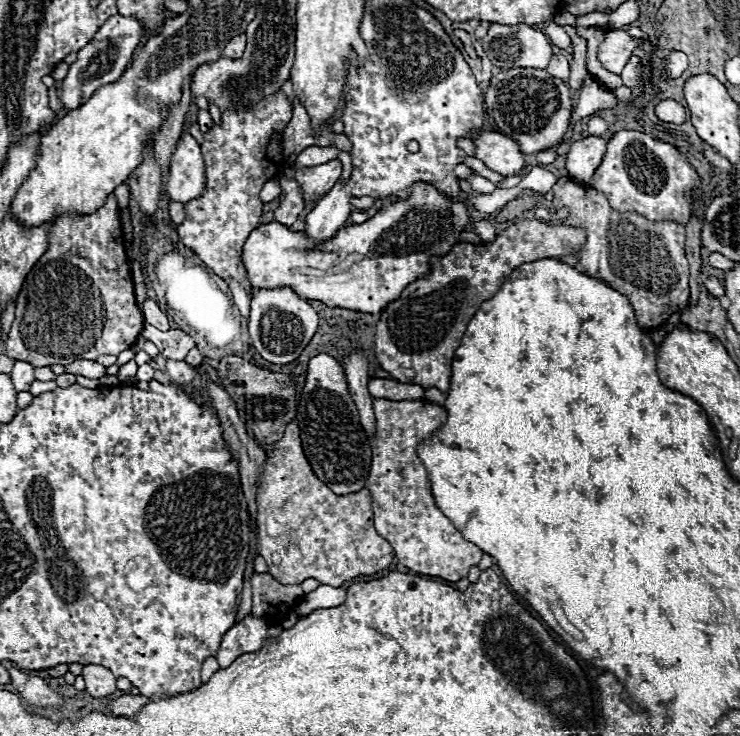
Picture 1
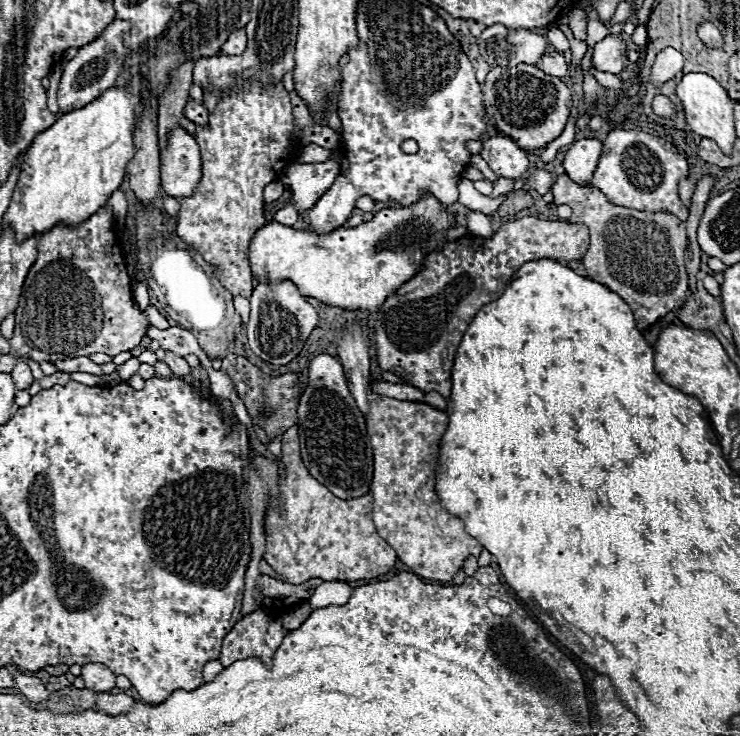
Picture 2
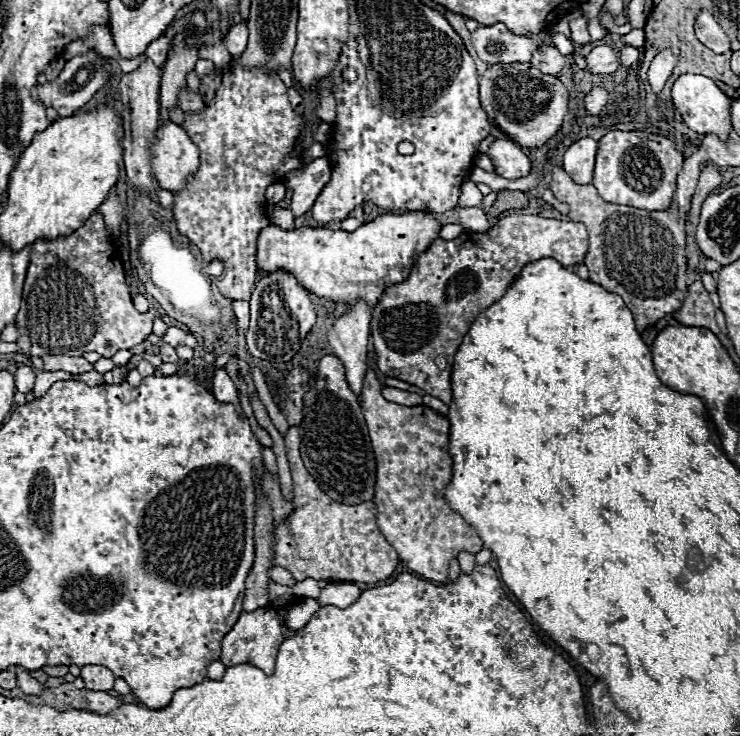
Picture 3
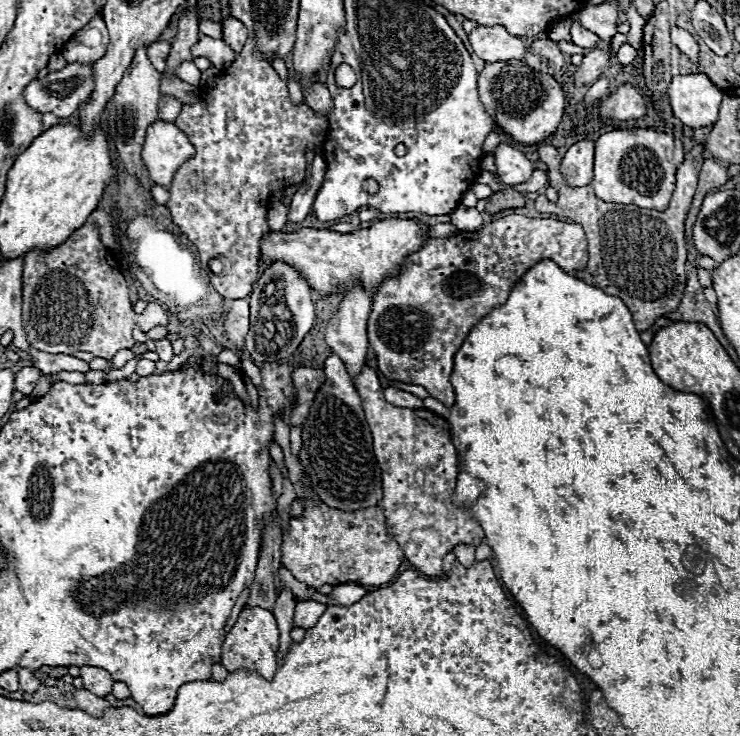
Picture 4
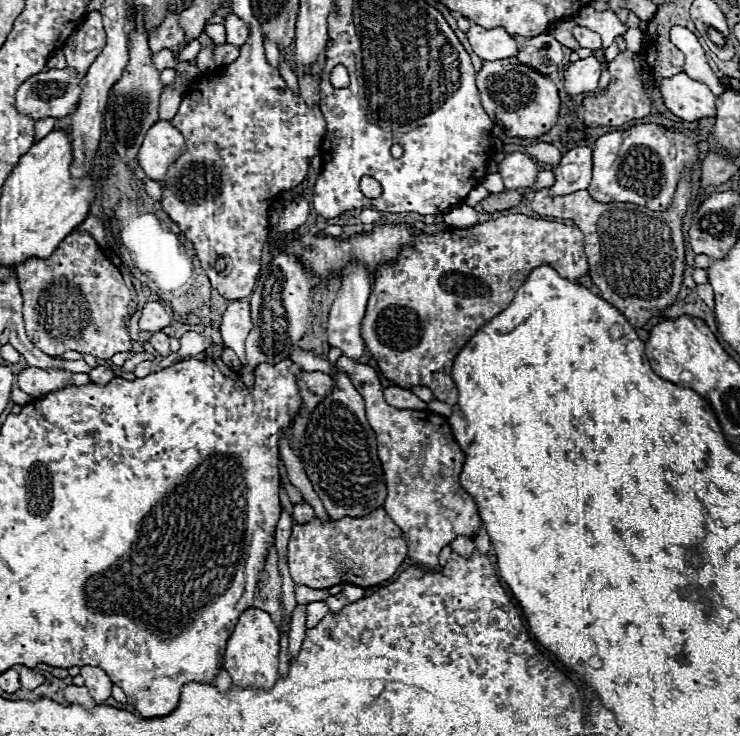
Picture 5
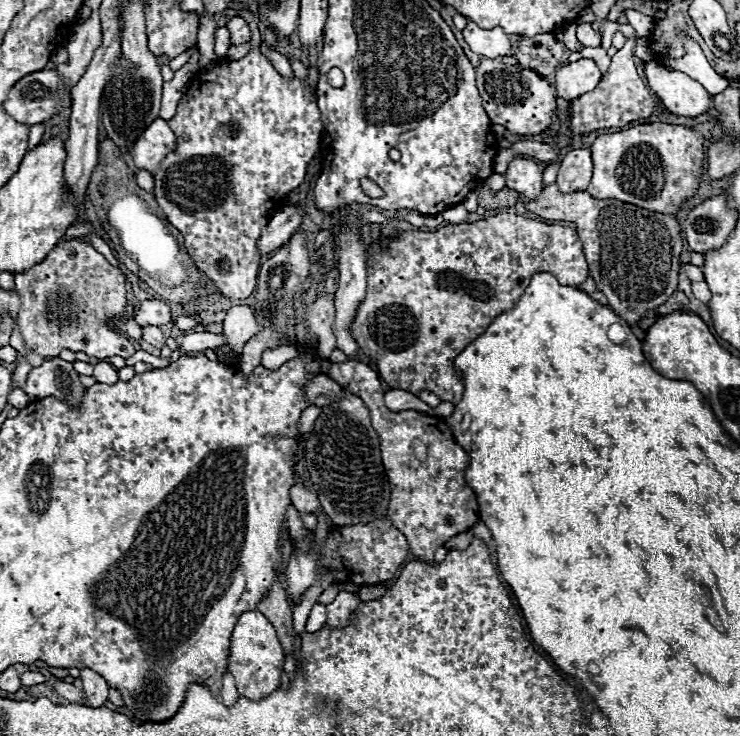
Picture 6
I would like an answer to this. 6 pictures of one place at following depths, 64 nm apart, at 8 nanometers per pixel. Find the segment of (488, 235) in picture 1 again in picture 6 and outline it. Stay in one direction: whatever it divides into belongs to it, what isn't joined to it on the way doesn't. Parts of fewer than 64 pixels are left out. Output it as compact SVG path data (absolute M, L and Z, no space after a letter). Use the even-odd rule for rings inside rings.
M458 204L458 208L448 208L446 212L442 212L442 218L446 224L464 224L468 218L468 210Z

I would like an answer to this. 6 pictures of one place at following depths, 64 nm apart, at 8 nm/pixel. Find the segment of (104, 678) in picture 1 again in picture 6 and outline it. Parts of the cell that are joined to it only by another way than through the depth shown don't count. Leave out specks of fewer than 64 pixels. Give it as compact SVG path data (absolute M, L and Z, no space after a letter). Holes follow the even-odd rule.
M82 668L80 670L80 680L84 682L84 694L86 694L86 704L88 706L102 706L108 700L108 684L106 680L90 670L90 668Z

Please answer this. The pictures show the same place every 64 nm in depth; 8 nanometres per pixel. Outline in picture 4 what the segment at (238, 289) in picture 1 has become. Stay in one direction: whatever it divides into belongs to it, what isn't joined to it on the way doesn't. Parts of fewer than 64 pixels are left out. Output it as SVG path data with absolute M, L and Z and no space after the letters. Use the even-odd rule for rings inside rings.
M234 300L230 312L224 318L226 338L238 348L244 350L244 336L250 328L250 306L248 300Z

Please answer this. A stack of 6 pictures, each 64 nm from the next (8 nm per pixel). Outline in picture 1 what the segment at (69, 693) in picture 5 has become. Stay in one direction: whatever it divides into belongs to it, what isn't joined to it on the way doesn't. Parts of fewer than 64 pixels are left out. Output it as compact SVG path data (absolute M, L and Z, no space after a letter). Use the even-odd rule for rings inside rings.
M124 694L120 698L108 700L108 706L112 708L112 714L116 714L116 716L136 716L140 712L140 708L144 708L146 704L150 704L150 698L132 696L132 694Z

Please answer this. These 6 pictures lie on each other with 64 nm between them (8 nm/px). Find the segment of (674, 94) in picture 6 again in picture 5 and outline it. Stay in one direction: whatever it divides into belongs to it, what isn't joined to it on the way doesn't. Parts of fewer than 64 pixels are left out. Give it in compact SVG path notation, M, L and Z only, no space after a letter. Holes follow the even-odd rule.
M678 72L672 78L652 78L652 84L662 94L666 108L682 120L694 122L716 114L716 96L710 88L688 78L684 72Z

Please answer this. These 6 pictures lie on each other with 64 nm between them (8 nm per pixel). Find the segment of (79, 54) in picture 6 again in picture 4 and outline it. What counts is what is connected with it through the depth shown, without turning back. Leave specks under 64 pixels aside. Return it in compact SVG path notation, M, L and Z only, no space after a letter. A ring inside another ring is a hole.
M94 16L86 28L76 32L62 50L62 56L68 62L92 64L104 56L108 48L108 30L100 16Z

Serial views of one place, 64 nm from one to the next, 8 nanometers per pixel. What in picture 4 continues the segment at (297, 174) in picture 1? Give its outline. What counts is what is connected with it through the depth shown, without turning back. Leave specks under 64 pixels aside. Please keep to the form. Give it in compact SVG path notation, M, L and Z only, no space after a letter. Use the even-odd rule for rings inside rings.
M316 154L314 162L310 166L310 176L300 184L300 190L292 198L292 204L288 210L288 224L298 224L298 222L306 220L306 216L312 208L314 196L324 180L324 172L326 172L324 158L322 158L322 154Z

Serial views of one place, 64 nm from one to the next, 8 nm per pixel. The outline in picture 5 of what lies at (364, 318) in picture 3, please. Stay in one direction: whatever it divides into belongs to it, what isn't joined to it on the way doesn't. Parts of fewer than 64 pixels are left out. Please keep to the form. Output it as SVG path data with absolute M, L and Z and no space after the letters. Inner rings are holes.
M352 260L342 270L342 286L338 290L338 296L330 308L330 320L328 320L328 342L334 348L340 348L346 358L358 360L364 352L364 342L360 338L360 322L366 312L366 302L370 296L370 282L368 272L362 262Z

